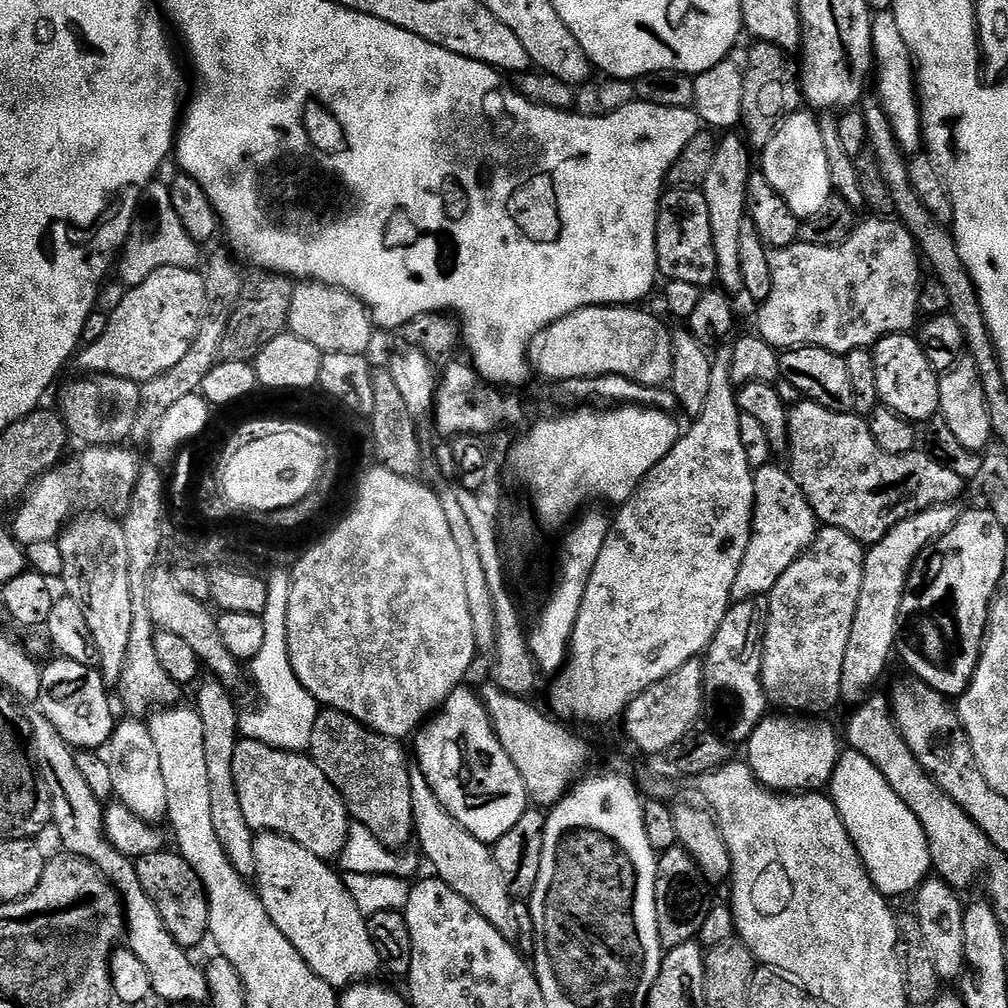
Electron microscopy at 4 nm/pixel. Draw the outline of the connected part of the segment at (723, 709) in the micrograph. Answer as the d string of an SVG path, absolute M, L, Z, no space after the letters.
M763 599L735 601L726 618L722 618L722 626L718 626L718 634L714 634L702 660L707 723L733 746L743 745L752 737L752 731L760 725L770 708L768 695L760 681L767 625L768 606Z

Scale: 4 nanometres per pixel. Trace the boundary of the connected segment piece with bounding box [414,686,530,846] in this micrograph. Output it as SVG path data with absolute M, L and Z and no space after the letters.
M468 686L455 688L444 699L435 715L415 733L415 740L415 763L430 782L434 794L445 810L483 844L495 845L502 838L502 834L506 834L506 830L510 830L510 826L514 826L514 822L518 822L518 818L522 818L522 814L528 811L530 801L526 786L522 782L522 774L518 774L514 762L510 762L510 754L502 750L502 742L498 742L498 734L492 729L483 699L477 693L475 696Z

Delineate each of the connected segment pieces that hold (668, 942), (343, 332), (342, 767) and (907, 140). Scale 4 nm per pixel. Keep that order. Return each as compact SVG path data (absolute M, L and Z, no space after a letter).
M679 846L659 853L656 861L656 909L658 910L658 938L665 950L674 946L682 946L682 942L690 942L699 937L702 930L702 922L706 922L706 914L710 914L714 903L712 897L713 889L710 887L708 879L698 870L698 864L685 848Z
M300 282L296 284L294 298L290 298L287 331L298 338L306 338L306 342L318 346L322 354L364 354L372 344L374 325L368 307L354 294L329 284Z
M324 708L314 722L307 755L326 774L334 789L344 799L349 817L361 823L374 834L374 838L386 848L393 850L407 849L414 840L414 806L410 802L410 756L404 753L405 745L399 740L378 734L373 728L366 727L350 714L337 708Z
M889 11L877 12L872 18L872 54L875 67L880 72L880 93L878 99L894 126L894 138L906 154L916 154L924 144L924 127L920 117L920 97L918 81L914 71L914 61L902 33L898 30L898 18Z

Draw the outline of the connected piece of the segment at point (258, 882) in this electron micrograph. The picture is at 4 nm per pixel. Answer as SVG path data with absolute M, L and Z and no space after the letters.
M261 832L255 837L254 863L257 867L254 877L255 887L260 894L260 900L266 906L266 914L290 938L290 946L302 954L306 966L318 974L331 988L343 990L353 984L368 982L373 979L375 972L381 971L378 950L374 950L374 942L370 942L368 921L358 910L354 898L341 880L341 873L329 861L320 860L306 846L298 846L285 836L276 832Z

